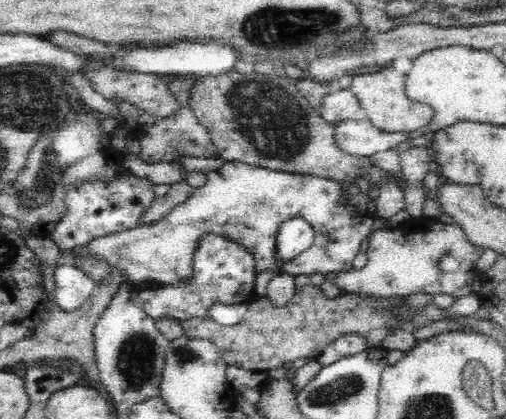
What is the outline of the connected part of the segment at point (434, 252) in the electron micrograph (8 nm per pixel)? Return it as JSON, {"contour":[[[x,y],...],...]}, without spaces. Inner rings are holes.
{"contour":[[[438,219],[421,220],[419,229],[409,229],[409,233],[401,235],[403,239],[397,239],[397,227],[390,231],[389,229],[373,230],[371,236],[366,242],[365,248],[368,252],[368,262],[361,268],[351,268],[349,271],[335,271],[326,278],[333,281],[342,293],[353,292],[353,294],[378,295],[379,298],[388,298],[389,296],[401,296],[402,298],[414,293],[427,293],[427,295],[451,295],[454,300],[458,297],[471,294],[471,285],[481,273],[477,271],[477,262],[484,249],[473,246],[461,226],[455,223],[444,224]],[[443,255],[449,255],[457,261],[457,269],[453,273],[447,273],[441,267]]]}

